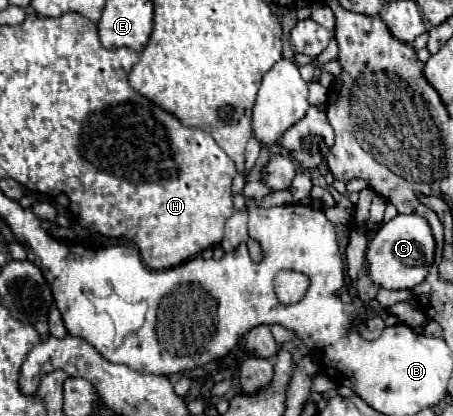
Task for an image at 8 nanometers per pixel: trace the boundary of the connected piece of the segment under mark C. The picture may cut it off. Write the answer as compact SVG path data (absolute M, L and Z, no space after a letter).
M397 215L391 221L383 223L381 229L371 237L367 245L367 263L369 263L369 279L383 289L413 289L419 285L433 263L435 239L431 235L431 227L419 215Z

